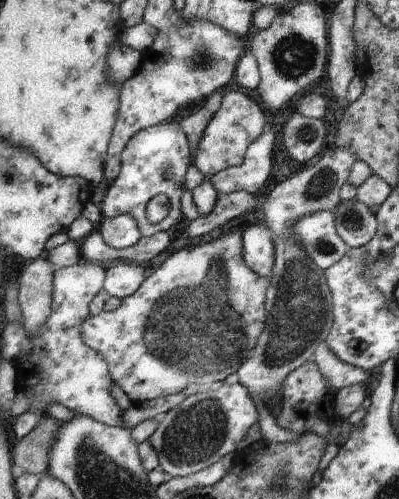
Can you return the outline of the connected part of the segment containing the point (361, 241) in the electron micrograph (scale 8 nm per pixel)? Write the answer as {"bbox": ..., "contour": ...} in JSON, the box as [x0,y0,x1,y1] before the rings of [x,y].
{"bbox":[333,198,376,248],"contour":[[[356,198],[341,201],[333,212],[339,238],[350,248],[358,248],[369,243],[376,232],[376,216]]]}

